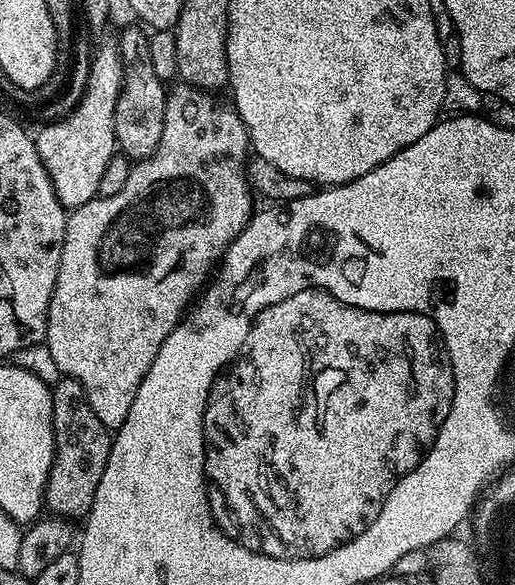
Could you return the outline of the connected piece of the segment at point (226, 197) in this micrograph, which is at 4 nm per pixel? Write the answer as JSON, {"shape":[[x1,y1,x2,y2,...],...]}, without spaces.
{"shape":[[172,84,165,103,165,127,161,127,161,141,157,143,153,155,136,160,132,164,129,179,125,179,125,187,121,187,117,195,97,196,67,214,65,239,61,247,61,263,57,267,57,281,53,287,53,295,49,299,45,344,49,355,53,355,53,363,57,363,60,374,77,379,77,383,85,387,85,395,89,399,89,407,93,407,93,415,97,415,97,419,101,419,101,423,109,431,117,430,121,427,121,423,125,423,129,415,129,407,133,407,133,399,137,399,137,387,145,379,149,367,153,367,153,359,157,359,157,351,161,351,161,343,165,343,165,339,169,339,171,332,178,327,189,306,204,288,203,280,207,276,208,278,212,276,213,270,220,264,223,254,227,252,233,239,241,235,241,231,250,223,253,216,253,208,251,209,253,190,247,180,249,162,247,128,234,108,218,109,207,97,210,96,204,90,196,89,193,85]]}

